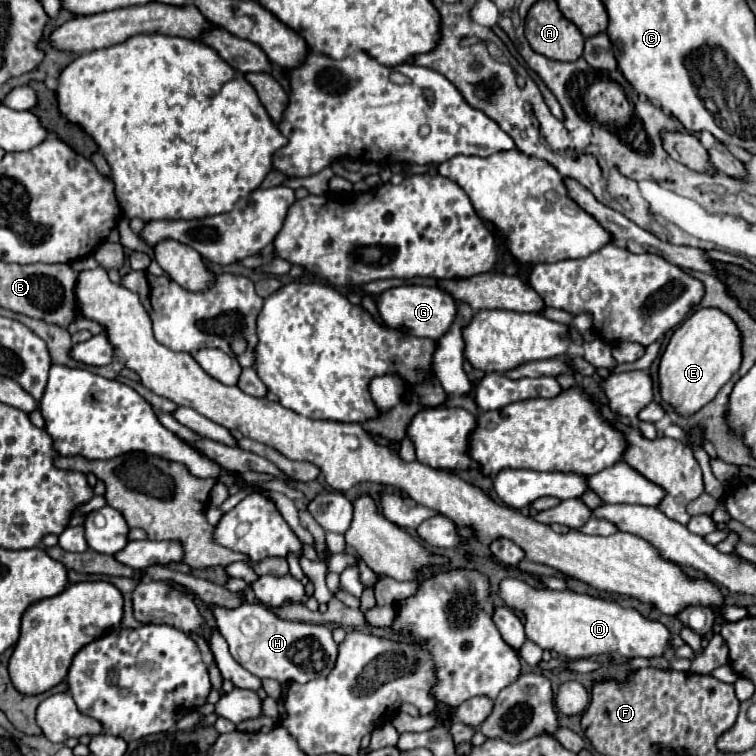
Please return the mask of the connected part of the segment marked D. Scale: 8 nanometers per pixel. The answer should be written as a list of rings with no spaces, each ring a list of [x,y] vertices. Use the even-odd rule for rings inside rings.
[[[504,578],[498,586],[500,598],[512,608],[522,610],[526,622],[526,638],[536,642],[544,650],[552,650],[566,660],[588,658],[592,654],[606,656],[662,656],[670,648],[670,630],[650,618],[644,618],[634,608],[624,608],[614,600],[594,598],[572,590],[536,588],[520,578]]]

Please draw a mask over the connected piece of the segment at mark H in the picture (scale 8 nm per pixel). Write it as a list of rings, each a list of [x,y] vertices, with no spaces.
[[[249,584],[245,590],[246,604],[236,610],[208,606],[216,618],[216,624],[230,646],[232,658],[258,678],[272,678],[280,684],[286,680],[310,682],[320,676],[328,676],[336,662],[336,642],[332,632],[322,624],[288,622],[256,604],[256,596]]]

